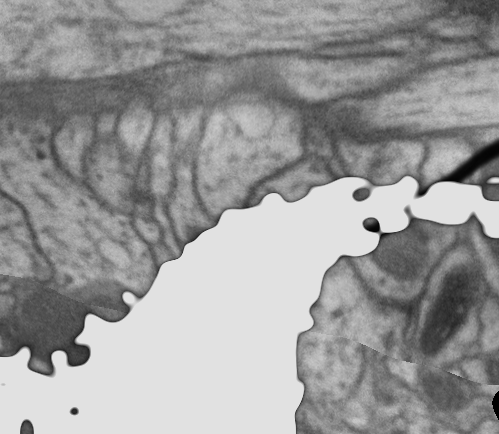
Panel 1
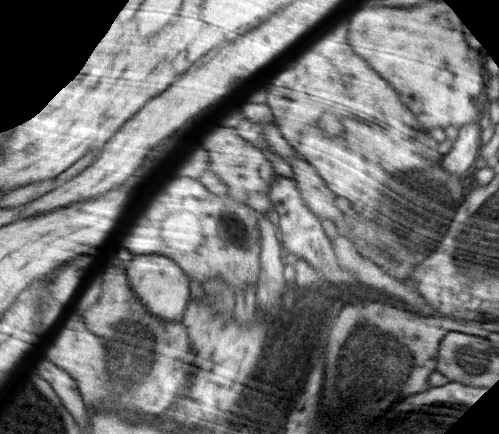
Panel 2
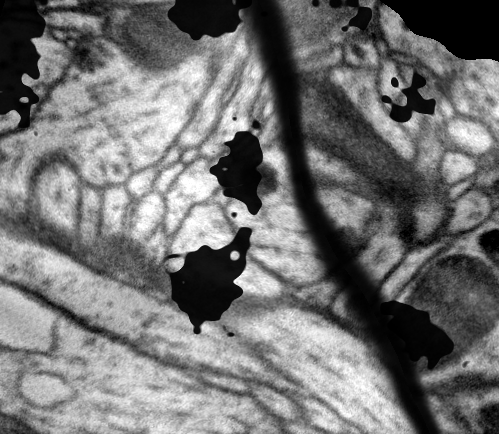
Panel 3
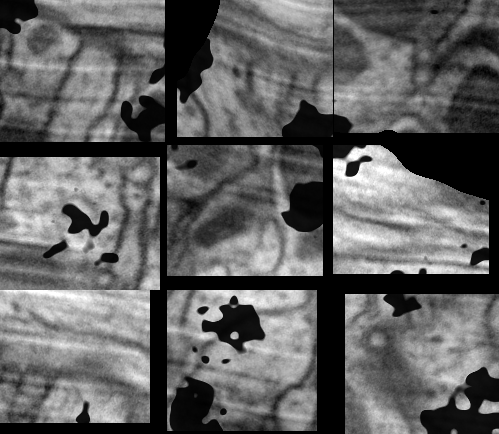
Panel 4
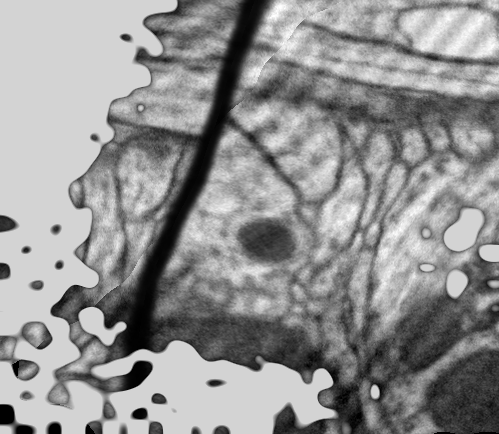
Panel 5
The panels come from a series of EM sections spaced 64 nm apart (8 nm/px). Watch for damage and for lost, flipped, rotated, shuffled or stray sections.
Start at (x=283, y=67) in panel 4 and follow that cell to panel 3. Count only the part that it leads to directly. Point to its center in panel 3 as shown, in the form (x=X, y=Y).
(x=57, y=190)

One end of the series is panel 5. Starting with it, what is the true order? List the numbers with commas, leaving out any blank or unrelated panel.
5, 3, 2, 4, 1

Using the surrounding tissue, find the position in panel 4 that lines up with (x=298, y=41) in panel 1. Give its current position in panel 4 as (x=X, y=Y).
(x=143, y=336)

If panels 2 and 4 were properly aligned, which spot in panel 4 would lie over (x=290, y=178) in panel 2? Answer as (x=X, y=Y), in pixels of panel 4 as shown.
(x=145, y=249)

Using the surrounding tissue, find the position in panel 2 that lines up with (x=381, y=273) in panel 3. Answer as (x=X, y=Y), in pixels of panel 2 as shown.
(x=82, y=383)

